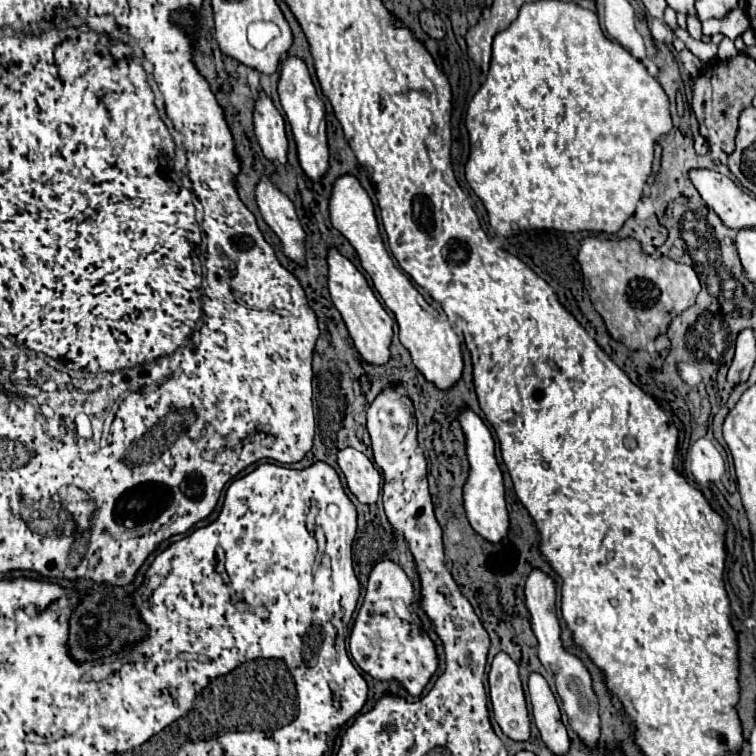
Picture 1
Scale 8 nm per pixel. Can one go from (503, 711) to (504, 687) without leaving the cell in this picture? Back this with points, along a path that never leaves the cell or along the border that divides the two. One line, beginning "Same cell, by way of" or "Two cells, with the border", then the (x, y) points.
Same cell, by way of (501, 700)

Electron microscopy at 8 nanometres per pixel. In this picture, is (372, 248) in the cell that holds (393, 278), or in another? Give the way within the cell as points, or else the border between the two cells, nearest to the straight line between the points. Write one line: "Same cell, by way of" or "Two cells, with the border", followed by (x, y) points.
Same cell, by way of (381, 268)

